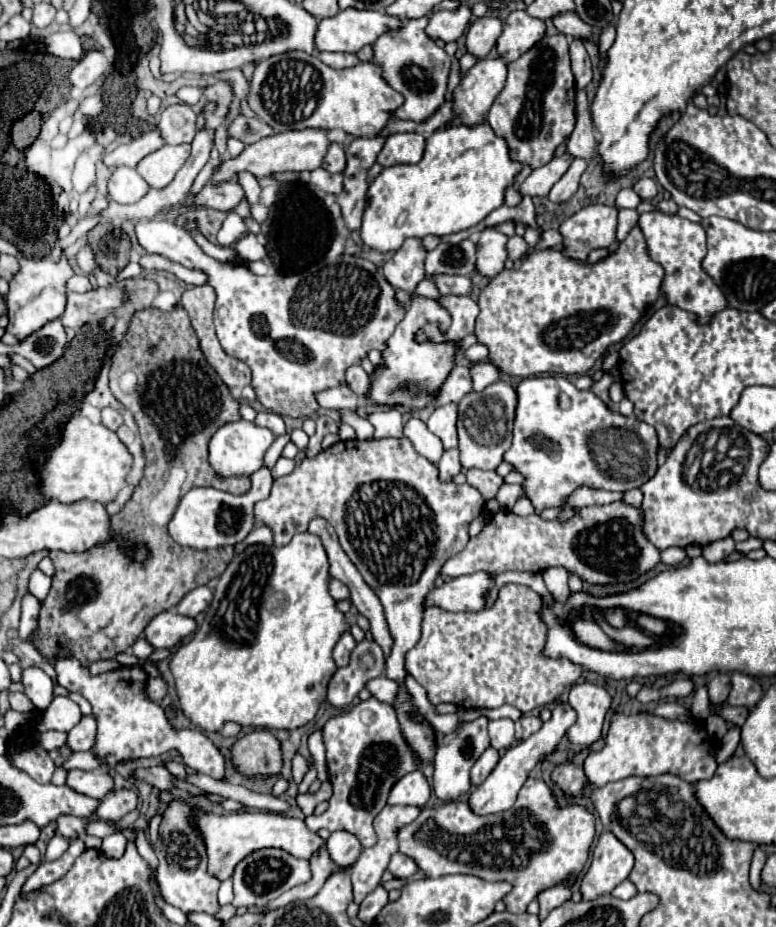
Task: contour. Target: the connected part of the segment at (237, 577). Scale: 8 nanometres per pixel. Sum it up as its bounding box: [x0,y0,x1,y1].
[170,531,348,733]

